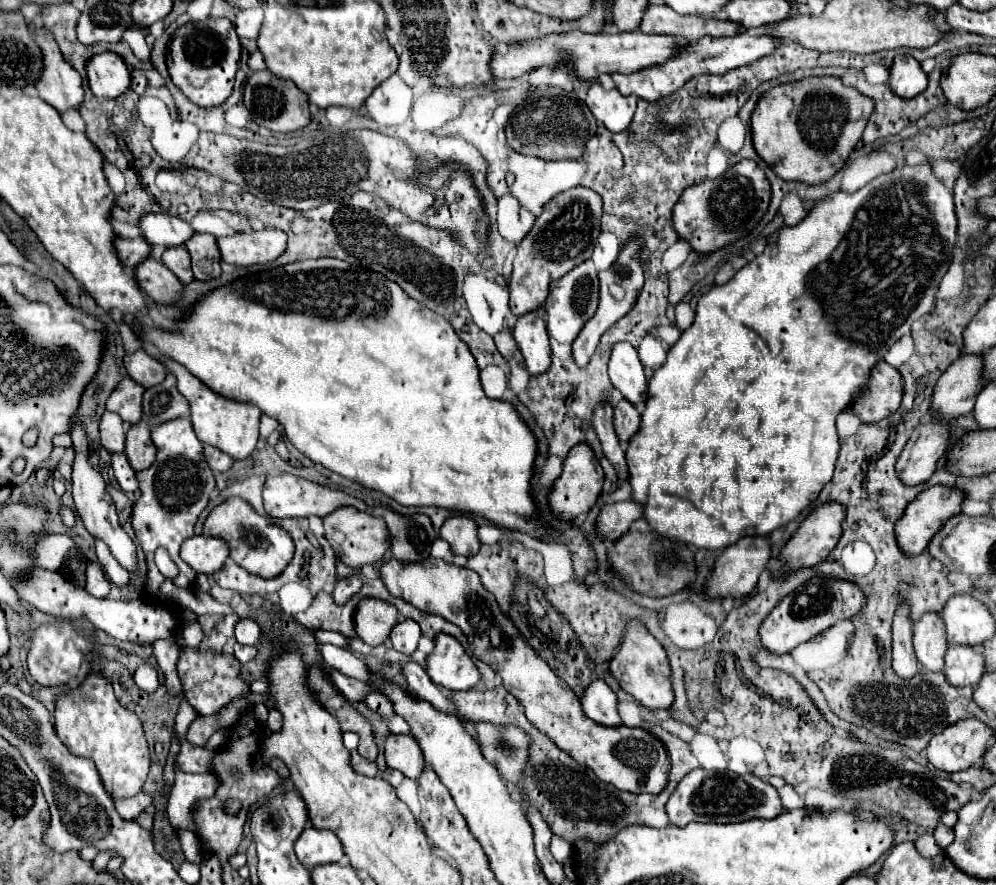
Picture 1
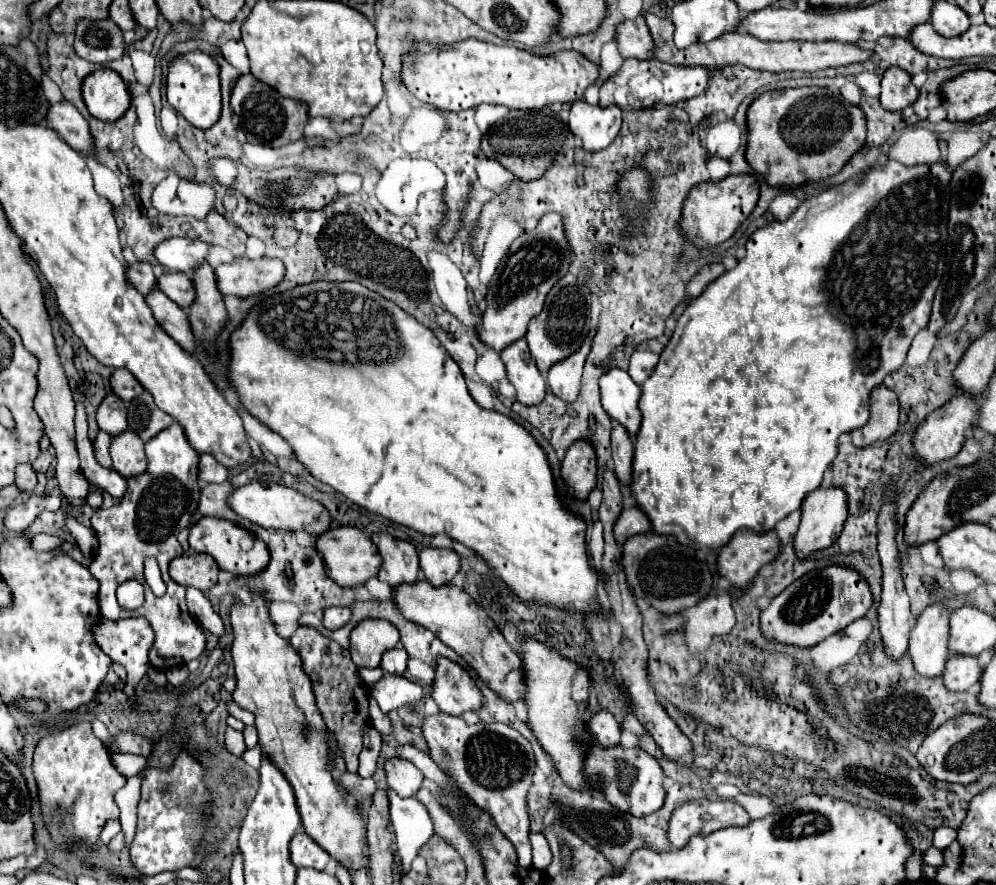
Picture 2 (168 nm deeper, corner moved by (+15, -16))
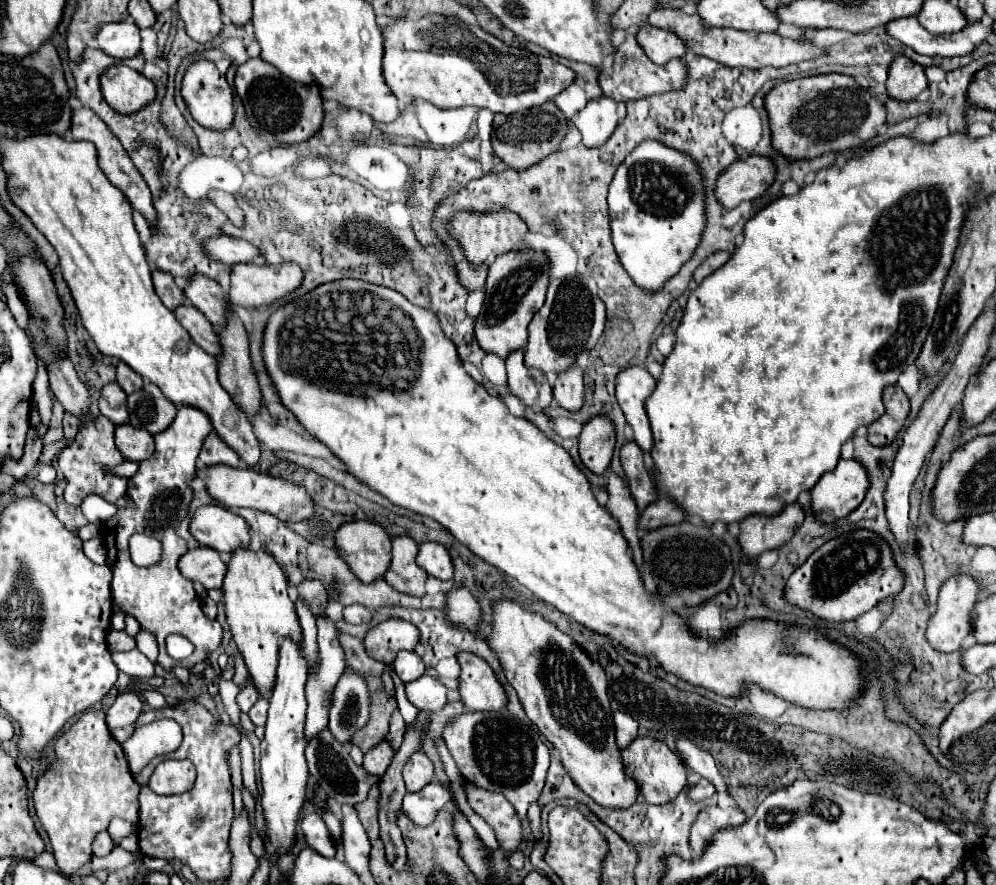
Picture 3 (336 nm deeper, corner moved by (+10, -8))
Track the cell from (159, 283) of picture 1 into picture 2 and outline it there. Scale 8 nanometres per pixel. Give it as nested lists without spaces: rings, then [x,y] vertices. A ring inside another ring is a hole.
[[[154,288],[146,296],[146,304],[152,310],[156,322],[162,324],[164,332],[170,334],[170,338],[174,338],[186,352],[192,352],[194,350],[194,336],[192,336],[192,330],[190,330],[186,312],[178,304],[174,304],[158,288]]]

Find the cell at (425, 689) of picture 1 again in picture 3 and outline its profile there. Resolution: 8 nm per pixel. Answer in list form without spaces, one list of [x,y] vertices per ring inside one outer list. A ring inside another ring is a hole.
[[[505,710],[469,712],[461,714],[453,724],[449,724],[443,738],[463,778],[479,788],[501,792],[513,804],[521,820],[527,818],[527,808],[539,798],[549,768],[549,748],[529,722],[517,720],[517,716]]]

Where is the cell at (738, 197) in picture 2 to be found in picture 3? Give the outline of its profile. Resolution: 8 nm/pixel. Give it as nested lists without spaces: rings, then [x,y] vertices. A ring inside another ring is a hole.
[[[751,154],[745,160],[733,162],[717,180],[715,196],[725,208],[739,206],[745,200],[755,200],[767,192],[775,180],[775,164]]]

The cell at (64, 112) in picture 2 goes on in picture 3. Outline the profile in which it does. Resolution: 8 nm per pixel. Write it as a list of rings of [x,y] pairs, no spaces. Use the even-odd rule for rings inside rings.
[[[79,108],[73,112],[73,126],[71,126],[71,134],[73,134],[73,140],[87,140],[87,142],[93,142],[97,146],[97,152],[99,152],[99,166],[103,168],[105,176],[129,198],[131,206],[135,210],[139,210],[147,224],[153,228],[155,222],[157,222],[157,212],[153,208],[153,200],[151,200],[151,190],[149,186],[145,184],[145,180],[141,178],[139,170],[135,168],[135,164],[131,162],[129,154],[125,152],[125,148],[121,146],[121,142],[117,140],[117,136],[109,130],[109,126],[95,114],[91,112],[89,108]]]

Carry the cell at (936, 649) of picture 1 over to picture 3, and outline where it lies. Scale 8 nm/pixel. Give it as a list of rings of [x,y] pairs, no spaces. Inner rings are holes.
[[[971,574],[951,576],[941,586],[939,600],[937,600],[937,612],[931,616],[929,626],[927,626],[927,640],[935,650],[939,650],[939,652],[955,652],[955,650],[959,650],[961,642],[973,630],[971,616],[973,616],[973,608],[977,604],[977,594],[979,594],[979,580],[973,578]]]

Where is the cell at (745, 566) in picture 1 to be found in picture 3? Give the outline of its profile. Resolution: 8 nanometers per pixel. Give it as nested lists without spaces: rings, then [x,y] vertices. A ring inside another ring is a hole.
[[[789,504],[781,516],[747,516],[741,520],[739,544],[749,558],[757,558],[761,552],[789,542],[803,518],[805,512],[799,504]]]

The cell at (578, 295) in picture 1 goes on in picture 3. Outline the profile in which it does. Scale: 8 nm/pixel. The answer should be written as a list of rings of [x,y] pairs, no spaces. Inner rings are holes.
[[[555,280],[549,284],[543,308],[529,324],[529,342],[525,346],[525,366],[537,368],[547,376],[557,376],[577,364],[577,356],[595,348],[603,334],[607,314],[599,296],[591,294],[579,280]]]

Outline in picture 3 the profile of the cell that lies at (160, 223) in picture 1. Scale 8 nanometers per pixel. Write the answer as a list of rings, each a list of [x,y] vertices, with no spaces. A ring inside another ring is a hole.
[[[215,236],[205,244],[205,252],[209,254],[209,258],[219,260],[227,266],[239,264],[239,262],[253,262],[255,258],[259,258],[259,248],[249,244],[247,240],[241,238],[233,238],[233,236]]]

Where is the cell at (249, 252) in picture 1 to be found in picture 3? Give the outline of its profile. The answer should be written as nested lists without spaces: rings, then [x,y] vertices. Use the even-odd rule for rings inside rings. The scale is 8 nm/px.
[[[237,264],[231,270],[231,290],[229,300],[233,306],[241,308],[263,308],[277,300],[281,300],[287,294],[293,294],[303,284],[303,272],[297,264],[283,264],[273,268],[271,264],[259,266],[259,264]]]

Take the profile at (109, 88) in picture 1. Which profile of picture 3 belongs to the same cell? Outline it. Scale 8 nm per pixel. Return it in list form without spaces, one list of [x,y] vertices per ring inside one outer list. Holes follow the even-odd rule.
[[[115,64],[105,70],[101,76],[101,90],[107,104],[121,114],[141,110],[157,96],[157,88],[149,78],[123,64]]]

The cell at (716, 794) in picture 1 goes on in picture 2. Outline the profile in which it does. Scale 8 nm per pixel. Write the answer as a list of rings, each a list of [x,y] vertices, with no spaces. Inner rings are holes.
[[[688,800],[672,812],[668,822],[668,840],[674,848],[682,848],[690,836],[712,834],[720,828],[748,824],[748,812],[732,800]]]

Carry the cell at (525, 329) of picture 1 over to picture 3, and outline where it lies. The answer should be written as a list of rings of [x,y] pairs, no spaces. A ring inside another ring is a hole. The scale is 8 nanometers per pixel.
[[[523,350],[511,352],[505,360],[507,364],[507,384],[511,392],[529,408],[549,408],[553,400],[551,386],[547,382],[547,376],[541,370],[535,368],[525,368],[523,364]]]

